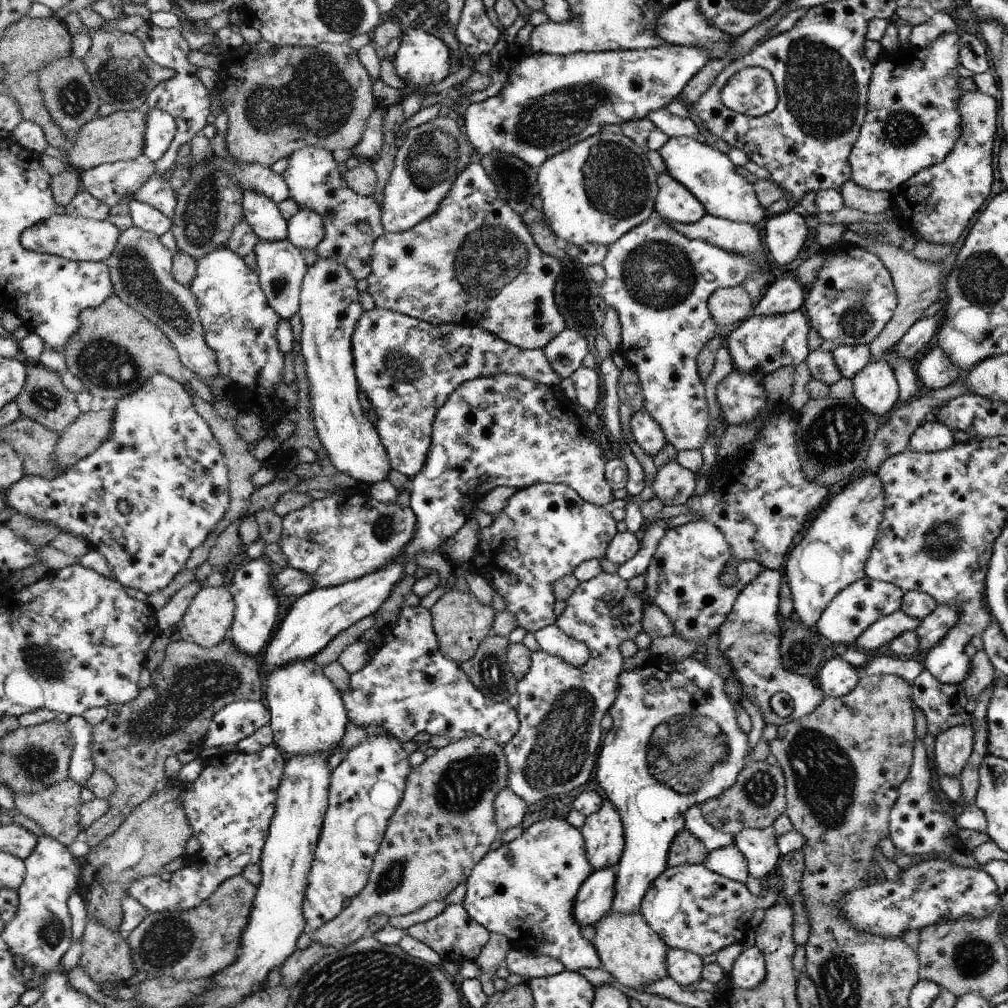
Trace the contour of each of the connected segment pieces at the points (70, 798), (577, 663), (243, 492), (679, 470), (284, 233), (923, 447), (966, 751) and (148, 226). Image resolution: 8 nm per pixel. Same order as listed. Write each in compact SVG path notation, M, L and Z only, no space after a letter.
M68 776L64 782L58 782L56 786L44 788L40 792L28 792L28 794L16 792L14 794L14 810L16 813L34 820L36 824L40 824L45 835L55 838L60 844L69 847L82 835L80 832L82 828L78 824L80 808L84 804L80 799L82 790L82 786Z
M555 625L538 630L535 638L539 649L556 658L562 658L564 662L572 664L572 668L582 668L590 658L590 650L584 642L572 640Z
M194 396L194 406L196 406L198 414L208 422L214 438L220 444L220 451L228 458L226 466L228 466L228 478L230 478L230 508L216 526L216 535L220 535L232 522L244 518L244 514L251 504L252 492L256 490L254 484L252 484L252 475L259 471L263 463L255 459L252 452L249 452L248 443L237 432L236 421L221 418L214 411L213 405L206 400L202 400L200 396Z
M672 460L662 466L653 482L654 494L666 506L684 505L696 489L696 474Z
M244 190L243 218L261 240L278 242L288 238L287 221L278 206L266 194Z
M930 416L910 436L909 448L917 452L932 453L952 448L954 444L956 441L952 430Z
M970 724L954 726L935 737L934 764L938 776L959 778L973 752L974 728Z
M130 201L128 206L134 227L160 237L174 226L172 220L158 209L144 202Z

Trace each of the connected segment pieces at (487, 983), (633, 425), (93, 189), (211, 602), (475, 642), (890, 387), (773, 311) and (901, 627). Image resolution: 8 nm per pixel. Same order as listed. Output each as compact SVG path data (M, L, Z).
M491 933L491 938L486 947L480 952L479 958L475 960L482 974L478 976L478 982L484 994L490 997L496 991L494 979L497 978L496 972L504 964L508 950L511 950L510 942L504 935Z
M640 408L630 418L630 430L638 446L652 457L658 454L662 448L668 446L668 440L664 436L664 430L652 418L652 414L648 414L644 408Z
M143 158L105 163L88 171L79 172L82 190L88 192L97 200L103 201L110 208L116 207L116 204L119 204L122 198L132 195L150 180L152 174L156 172L156 166L154 164L156 162L151 162L147 158Z
M223 585L217 588L205 586L199 590L180 625L188 640L210 649L228 638L235 620L235 600L232 600L230 591Z
M452 588L451 592L448 590L444 596L440 596L430 612L434 618L436 636L439 637L440 652L458 664L464 664L475 656L480 644L490 634L498 614L492 606L480 604L471 591L461 593L455 588Z
M887 361L870 362L852 378L852 384L853 398L878 418L895 409L898 403L898 382Z
M780 278L768 286L764 297L754 308L754 315L776 316L795 312L805 304L806 291L796 278Z
M898 610L889 616L884 616L874 625L864 631L862 635L854 642L852 647L862 648L862 650L876 650L884 645L889 645L900 634L908 632L916 632L916 628L920 628L922 620L912 618L908 614L904 614L902 610Z

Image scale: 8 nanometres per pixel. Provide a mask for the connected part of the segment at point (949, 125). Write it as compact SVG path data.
M944 32L936 38L934 44L926 48L918 48L910 43L902 44L896 51L884 55L874 64L868 86L866 117L851 151L851 174L854 184L870 192L892 193L918 172L940 164L952 152L956 140L960 138L962 122L958 110L958 100L962 96L957 70L960 47L960 34Z

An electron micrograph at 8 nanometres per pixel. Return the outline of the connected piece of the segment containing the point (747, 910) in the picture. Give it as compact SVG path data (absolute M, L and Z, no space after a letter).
M702 863L668 867L644 896L640 914L670 950L676 948L705 957L742 942L754 910L767 910L772 906L773 899L782 892L782 876L777 870L764 879L763 884L764 894L752 896L744 882L714 874Z

